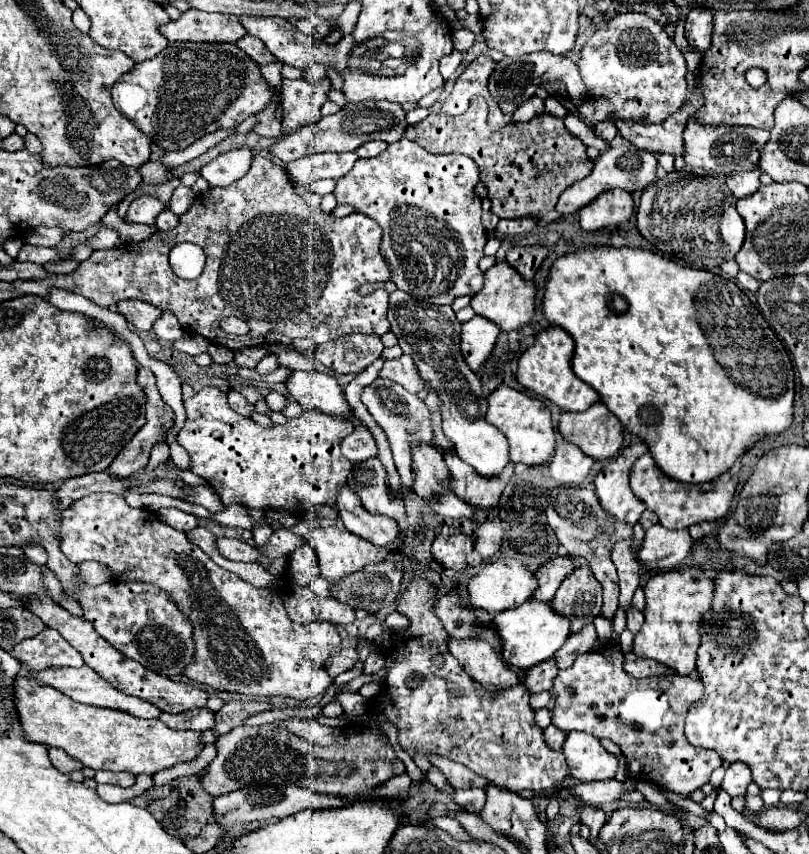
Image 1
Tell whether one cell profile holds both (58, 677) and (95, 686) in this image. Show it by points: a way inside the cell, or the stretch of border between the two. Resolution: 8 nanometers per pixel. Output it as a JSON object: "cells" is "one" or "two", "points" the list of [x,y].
{"cells":"one","points":[[76,682]]}

